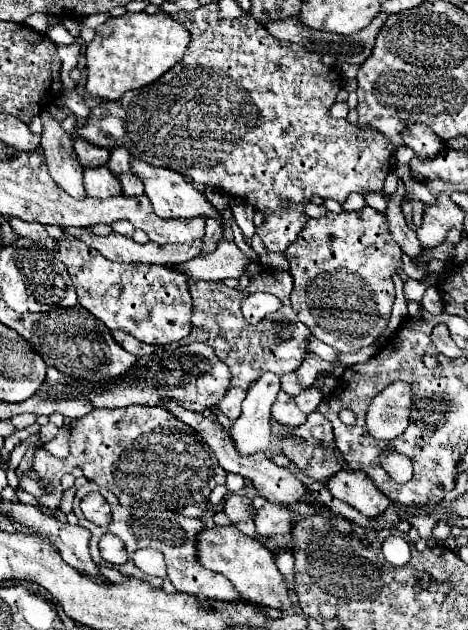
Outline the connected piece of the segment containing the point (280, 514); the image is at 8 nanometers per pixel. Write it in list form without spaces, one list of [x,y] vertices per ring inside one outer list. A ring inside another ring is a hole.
[[[267,502],[263,508],[259,508],[255,512],[255,532],[259,536],[283,536],[291,530],[291,526],[303,518],[303,516],[311,516],[315,510],[311,506],[299,504],[295,508],[287,508],[287,506],[279,506],[279,504],[271,504]]]

